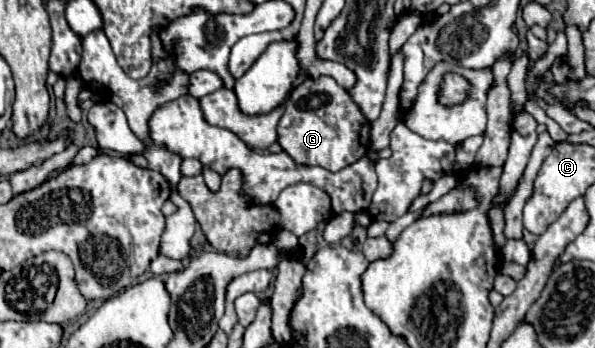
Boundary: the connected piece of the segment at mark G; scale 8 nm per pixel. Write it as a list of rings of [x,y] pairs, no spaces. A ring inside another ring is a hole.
[[[308,77],[292,89],[286,101],[286,111],[278,121],[278,143],[296,163],[340,171],[366,155],[370,147],[370,123],[358,105],[352,103],[350,93],[332,77]]]

